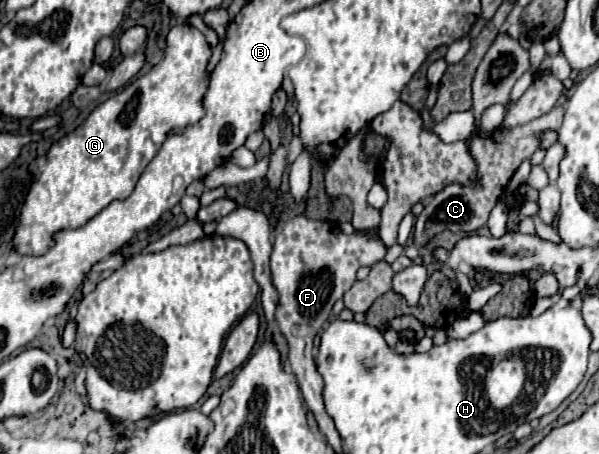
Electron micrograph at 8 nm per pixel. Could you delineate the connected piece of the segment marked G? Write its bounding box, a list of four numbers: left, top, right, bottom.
[16,24,210,254]

